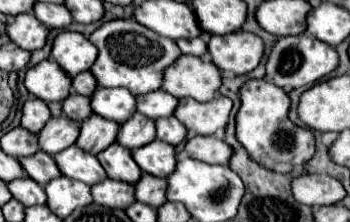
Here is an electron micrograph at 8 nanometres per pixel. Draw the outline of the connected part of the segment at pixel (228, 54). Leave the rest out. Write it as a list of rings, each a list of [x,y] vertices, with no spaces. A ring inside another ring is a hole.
[[[243,30],[225,34],[225,36],[211,36],[209,56],[219,70],[247,74],[261,60],[263,42],[257,34],[243,32]]]

